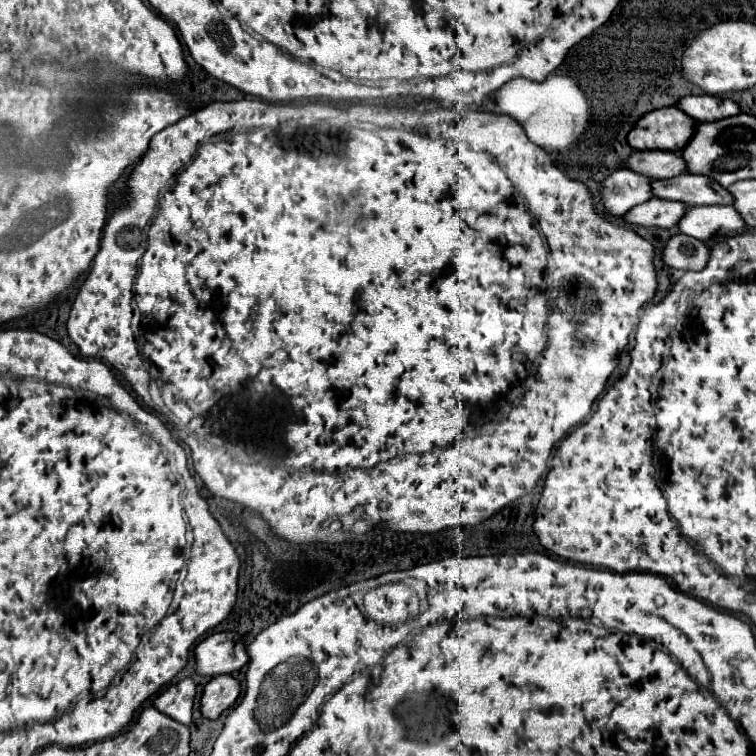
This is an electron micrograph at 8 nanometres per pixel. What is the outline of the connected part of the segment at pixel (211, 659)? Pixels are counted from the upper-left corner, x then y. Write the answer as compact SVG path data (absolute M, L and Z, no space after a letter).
M236 631L208 635L200 645L196 645L194 657L196 657L196 673L208 677L238 671L250 659L246 655L244 639Z

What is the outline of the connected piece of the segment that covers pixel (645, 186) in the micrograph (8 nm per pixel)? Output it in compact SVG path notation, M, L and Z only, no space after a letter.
M618 169L602 181L602 201L616 217L626 215L632 207L646 203L652 197L652 179L630 169Z

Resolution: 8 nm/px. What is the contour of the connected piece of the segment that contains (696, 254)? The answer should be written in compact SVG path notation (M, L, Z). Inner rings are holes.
M674 235L670 237L664 249L666 265L684 271L702 271L710 259L710 249L706 243L688 237L688 235Z

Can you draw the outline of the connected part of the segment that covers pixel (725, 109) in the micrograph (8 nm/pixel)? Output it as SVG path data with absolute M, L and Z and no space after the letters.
M690 95L684 97L676 107L684 109L684 113L690 117L696 117L696 121L718 121L740 113L740 105L736 101L716 95Z

